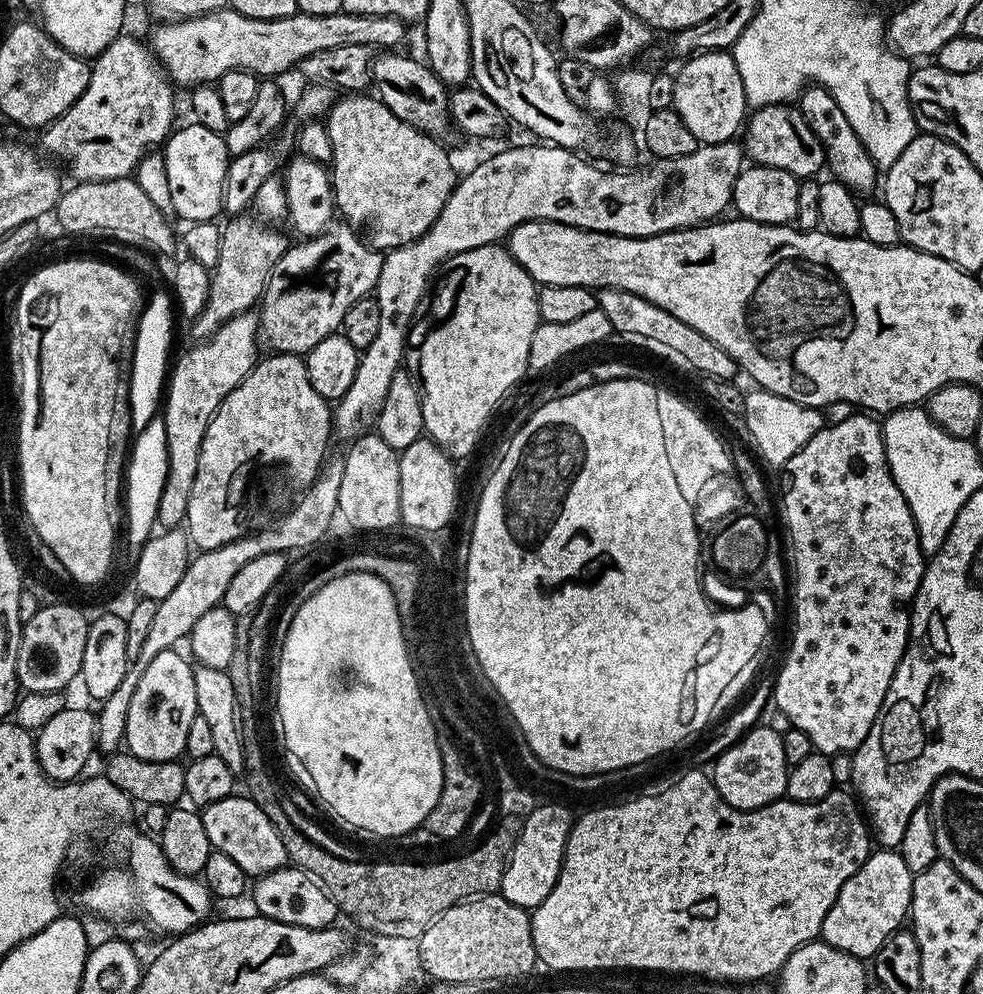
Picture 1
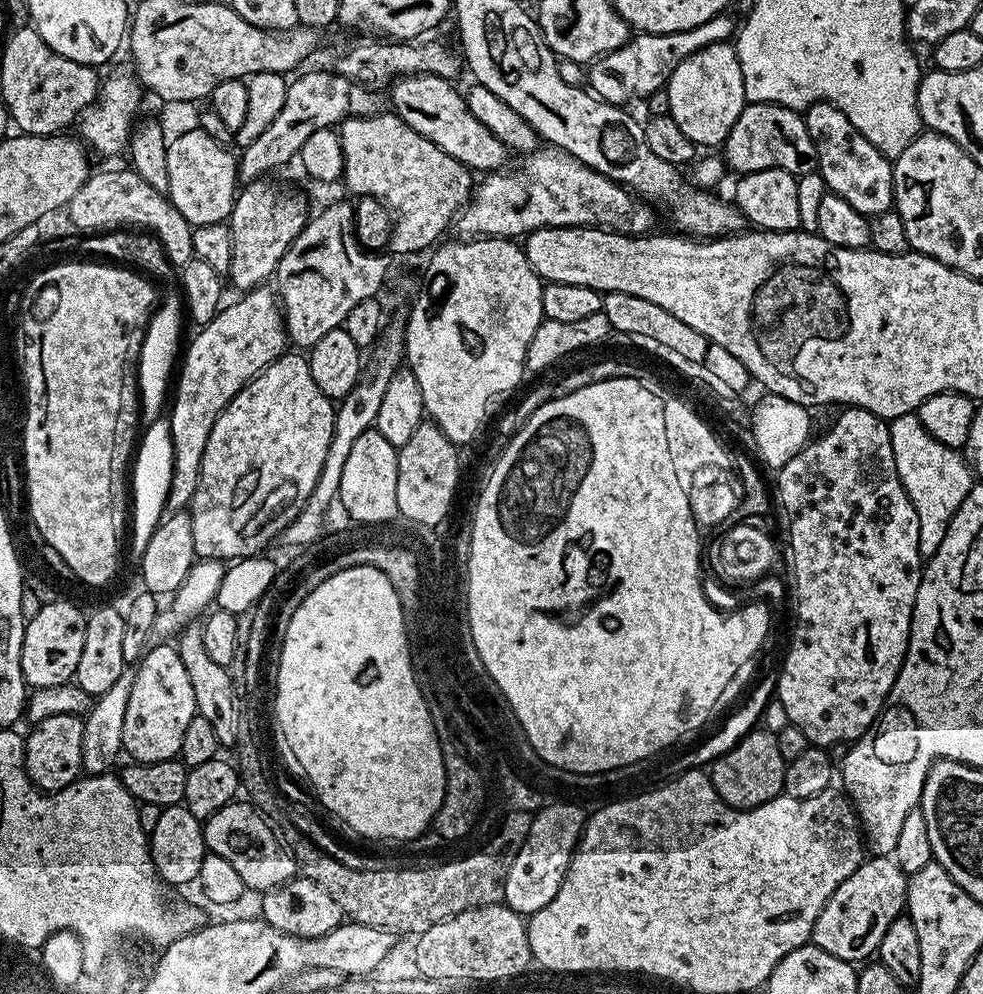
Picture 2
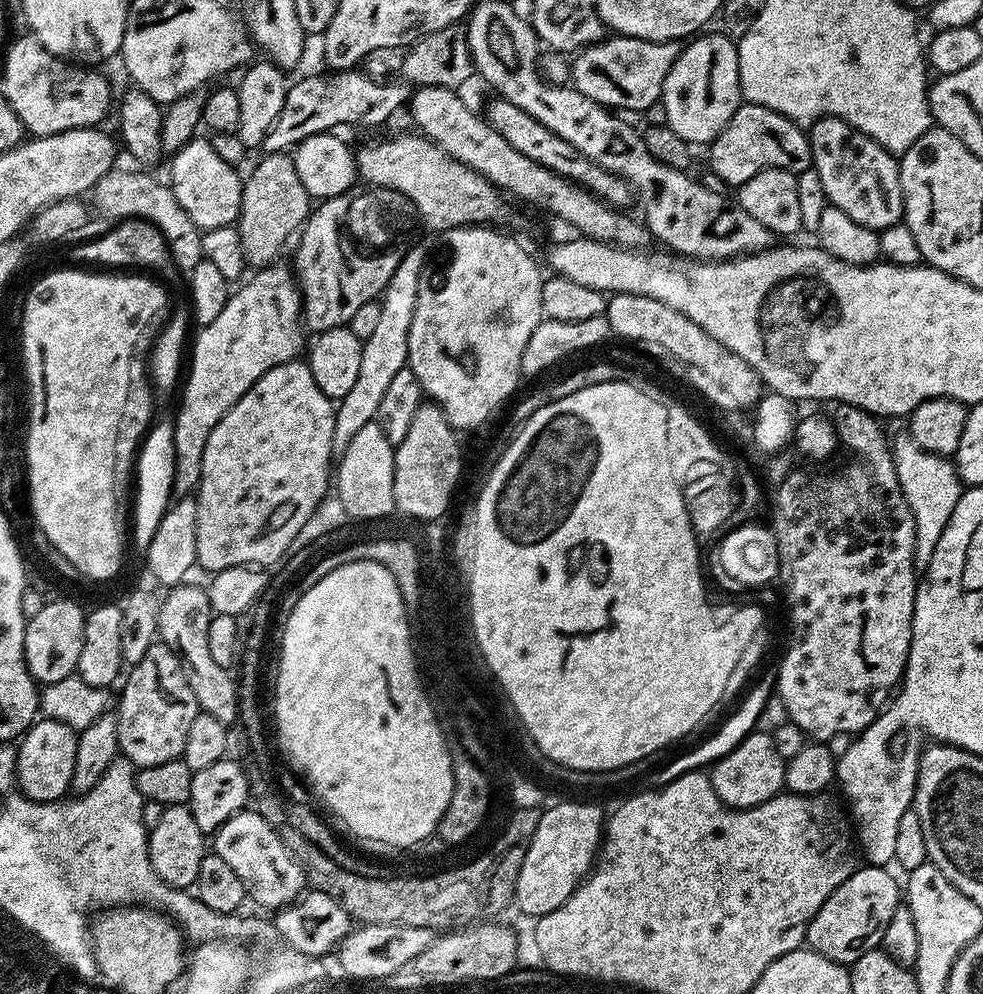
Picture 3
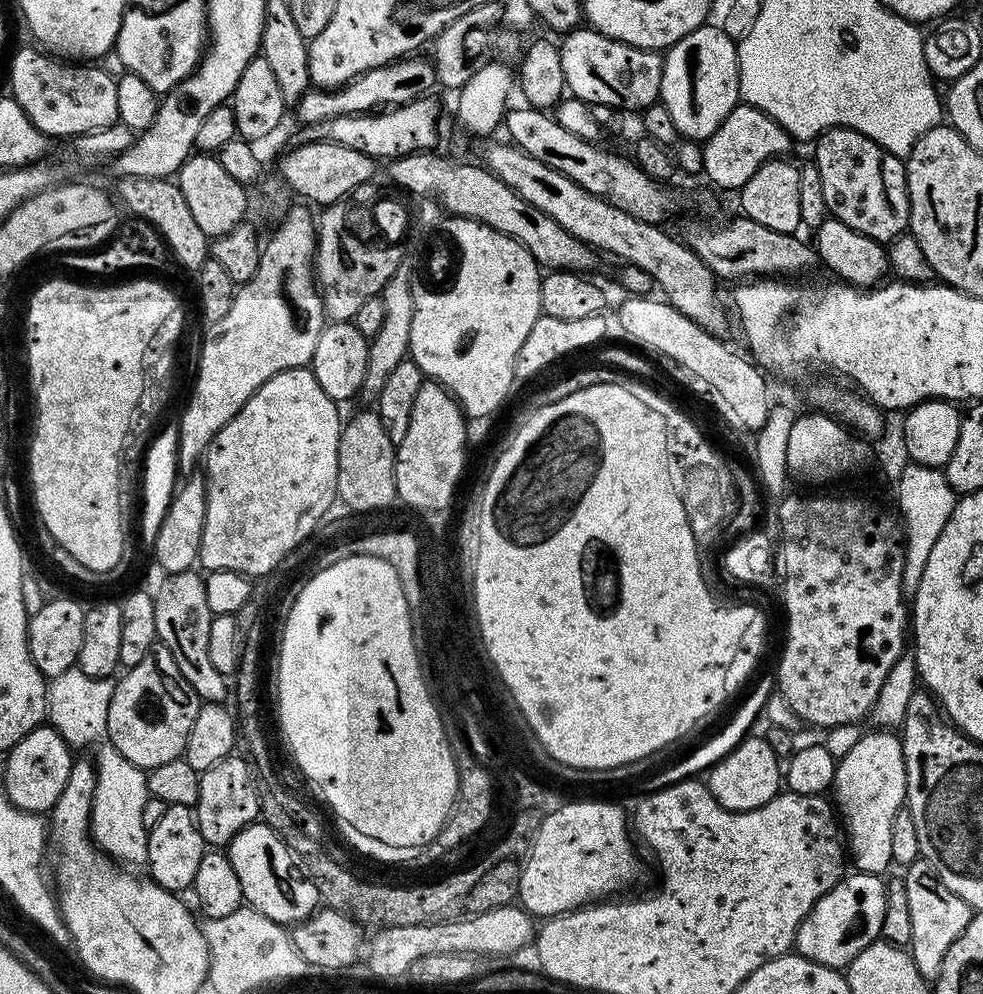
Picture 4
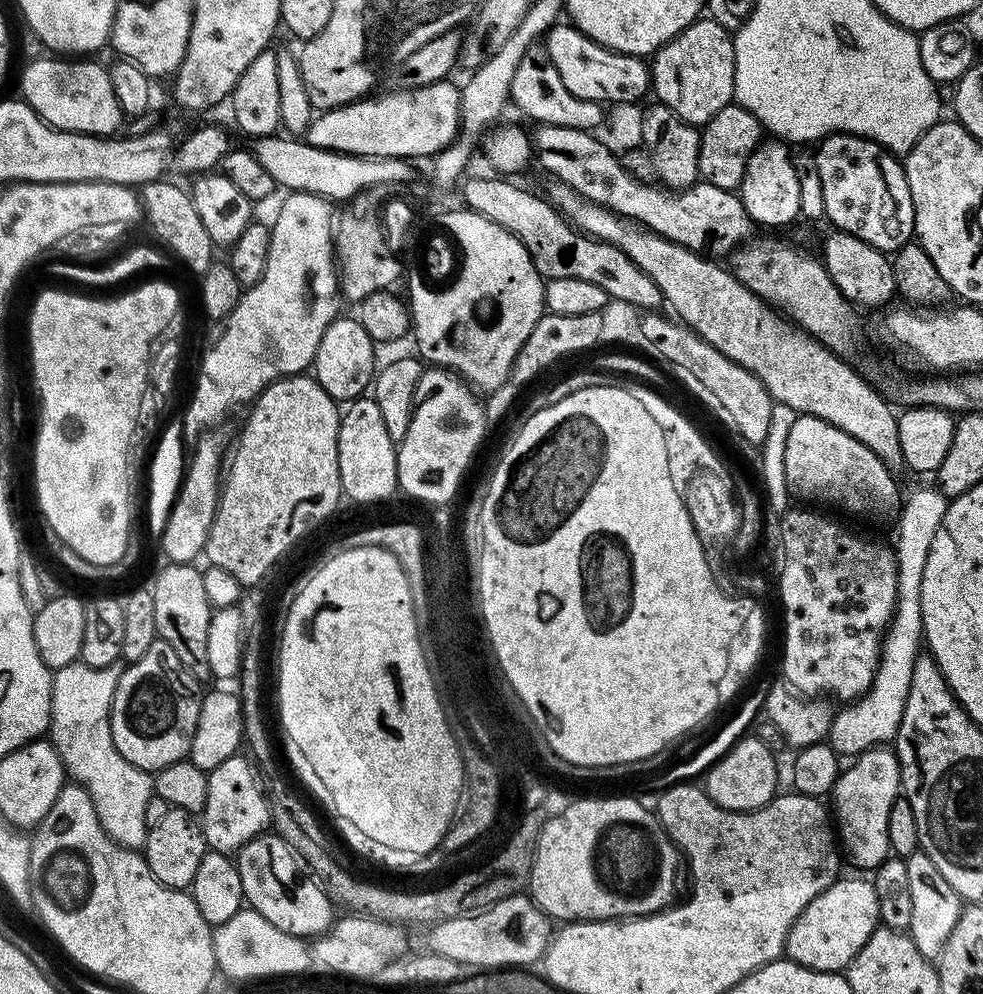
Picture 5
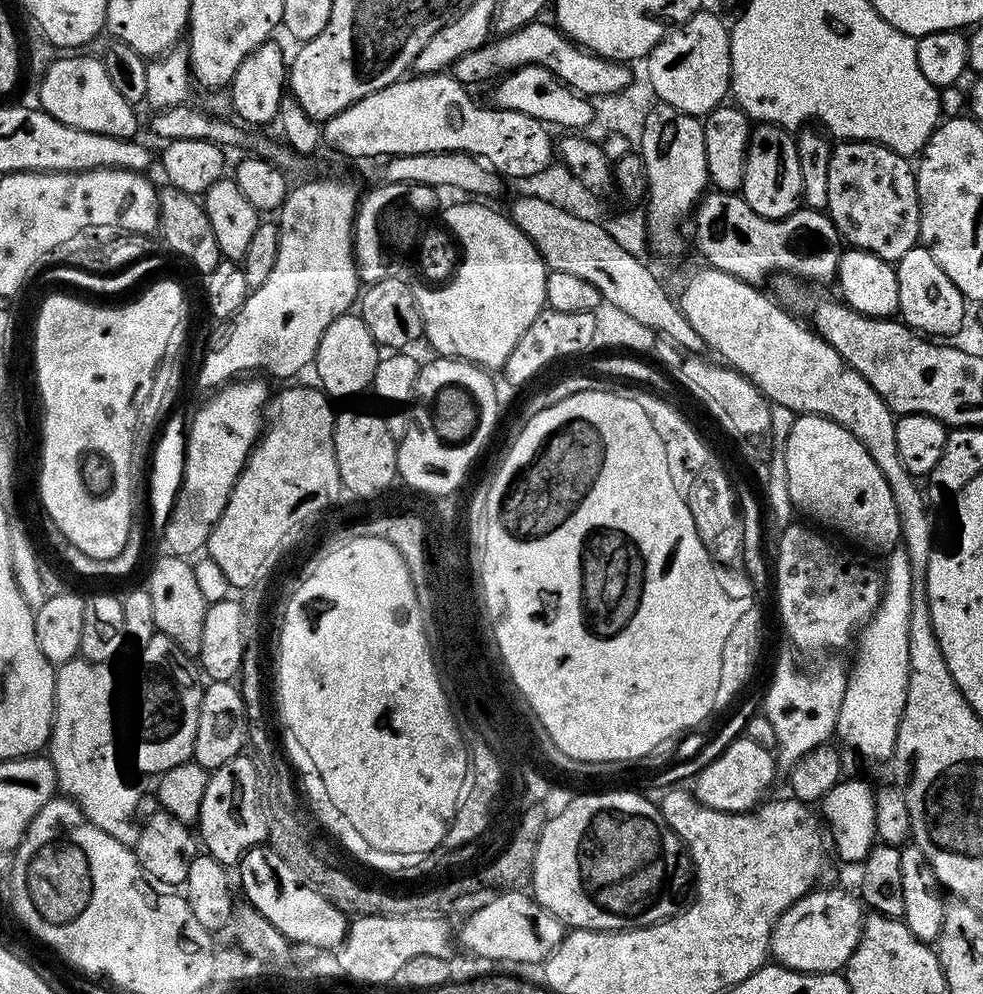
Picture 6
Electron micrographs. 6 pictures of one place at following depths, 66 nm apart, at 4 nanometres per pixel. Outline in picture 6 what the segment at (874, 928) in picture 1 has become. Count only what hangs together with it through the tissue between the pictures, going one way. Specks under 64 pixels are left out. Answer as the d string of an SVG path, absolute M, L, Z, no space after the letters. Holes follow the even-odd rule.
M817 887L780 915L772 931L771 959L795 972L839 973L864 935L865 919L866 908L859 895L851 896L840 888Z

